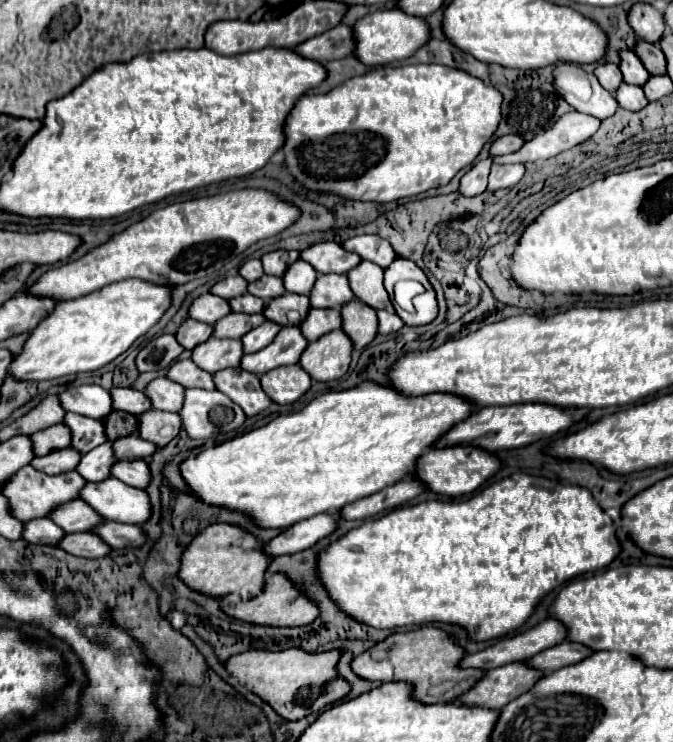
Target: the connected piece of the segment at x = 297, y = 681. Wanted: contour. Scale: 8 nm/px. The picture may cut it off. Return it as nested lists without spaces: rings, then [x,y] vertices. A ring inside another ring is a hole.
[[[302,649],[286,651],[246,651],[230,657],[224,667],[230,677],[242,681],[246,689],[256,693],[266,701],[282,719],[298,721],[310,713],[318,713],[328,705],[340,701],[348,691],[348,683],[338,677],[336,663],[340,659],[338,651],[326,653],[306,653]]]

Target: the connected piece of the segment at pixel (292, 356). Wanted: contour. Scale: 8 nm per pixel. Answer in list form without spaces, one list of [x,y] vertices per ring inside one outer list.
[[[288,325],[278,331],[276,339],[268,347],[264,347],[264,351],[244,355],[240,361],[240,367],[254,375],[262,375],[262,373],[282,367],[282,365],[294,365],[294,363],[298,363],[306,345],[308,345],[308,341],[304,339],[302,331],[294,325]]]

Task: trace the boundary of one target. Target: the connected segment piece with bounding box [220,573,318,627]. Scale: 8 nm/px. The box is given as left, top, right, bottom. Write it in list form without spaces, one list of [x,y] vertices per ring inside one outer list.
[[[280,573],[276,575],[266,575],[266,583],[260,595],[256,595],[250,601],[242,601],[238,605],[232,605],[226,601],[222,601],[222,611],[226,611],[226,615],[234,617],[234,619],[242,619],[246,623],[256,623],[256,625],[268,625],[268,627],[300,627],[300,625],[308,625],[316,619],[318,615],[318,607],[308,601],[304,595],[300,595],[294,585]]]

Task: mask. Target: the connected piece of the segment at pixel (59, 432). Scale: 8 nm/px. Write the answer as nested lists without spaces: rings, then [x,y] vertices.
[[[60,423],[38,431],[36,435],[30,435],[30,439],[34,445],[34,455],[48,455],[50,451],[70,447],[70,429],[64,423]]]

